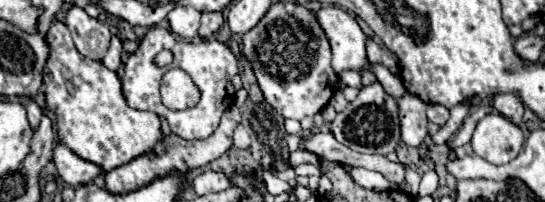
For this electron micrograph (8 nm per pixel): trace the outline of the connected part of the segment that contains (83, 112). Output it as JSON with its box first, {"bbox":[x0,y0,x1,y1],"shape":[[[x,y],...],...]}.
{"bbox":[44,24,162,172],"shape":[[[52,24],[48,30],[48,46],[50,58],[44,68],[46,104],[56,114],[58,140],[82,160],[100,166],[102,172],[110,172],[116,166],[150,152],[162,136],[158,114],[130,108],[122,98],[120,76],[108,70],[102,62],[84,58],[76,50],[66,24]]]}

